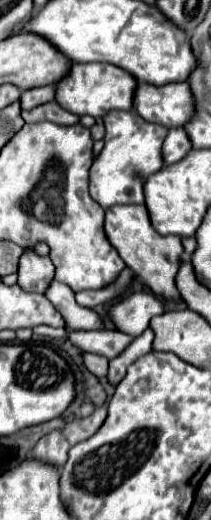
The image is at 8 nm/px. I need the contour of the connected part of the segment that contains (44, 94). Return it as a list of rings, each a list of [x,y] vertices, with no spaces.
[[[55,85],[35,87],[35,89],[27,89],[27,91],[21,93],[21,107],[23,109],[33,109],[33,107],[49,103],[53,99],[55,99]]]

